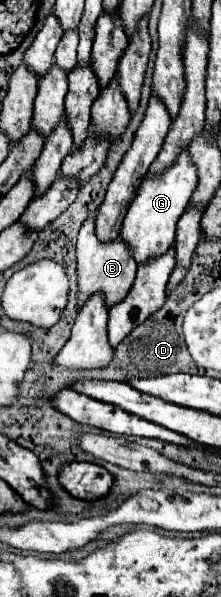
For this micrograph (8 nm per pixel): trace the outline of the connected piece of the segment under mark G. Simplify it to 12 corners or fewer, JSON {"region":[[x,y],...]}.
{"region":[[189,150],[145,176],[121,238],[137,262],[163,254],[197,188]]}

